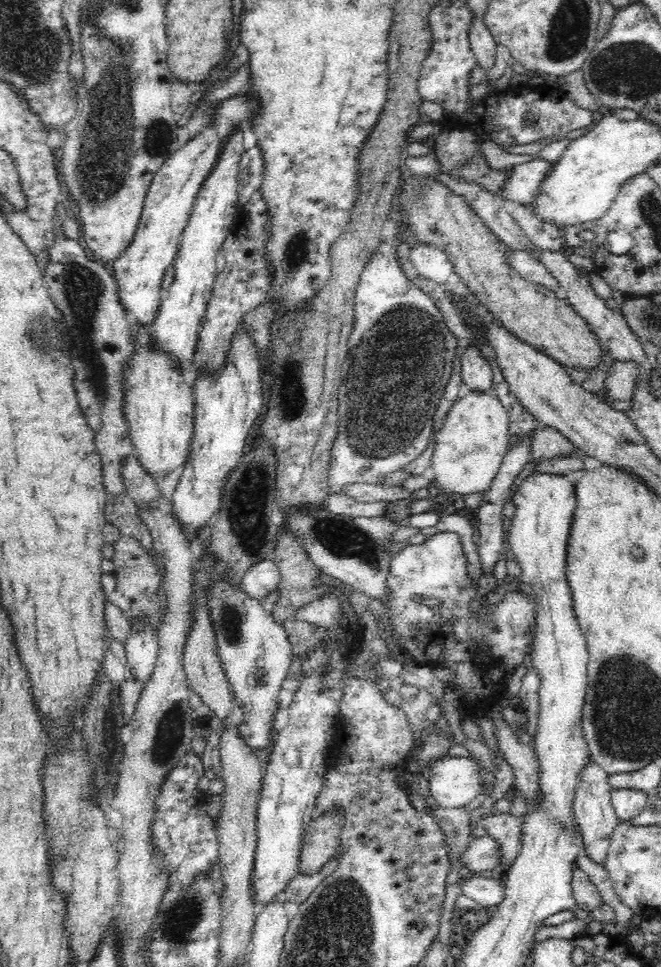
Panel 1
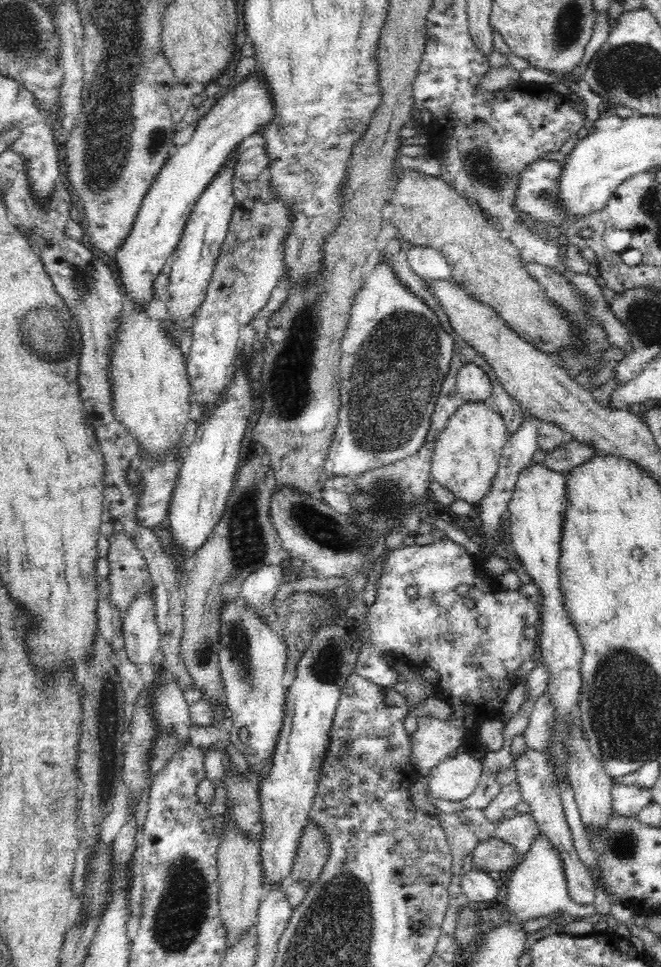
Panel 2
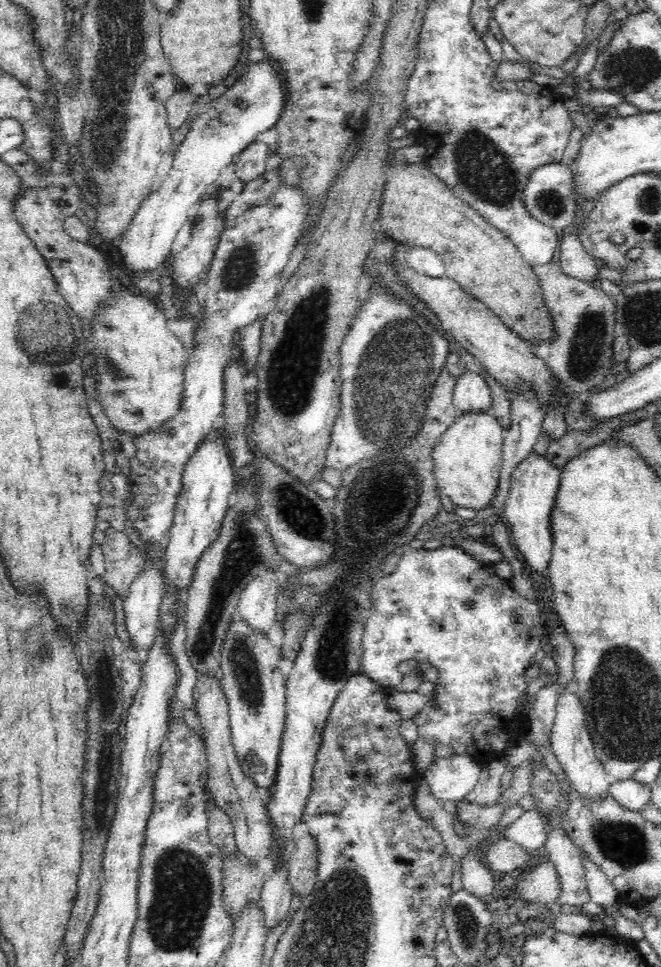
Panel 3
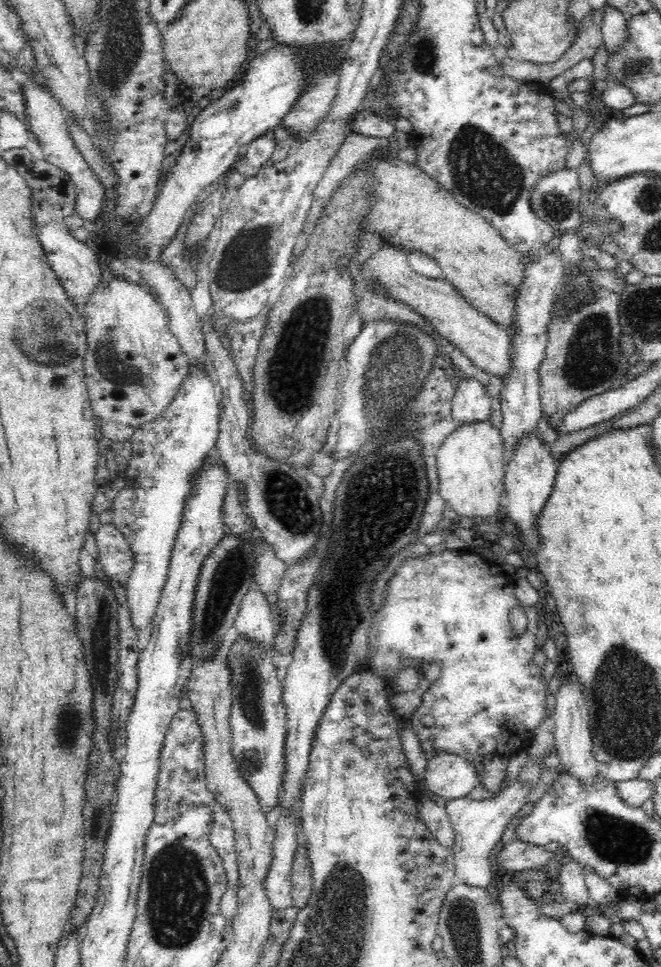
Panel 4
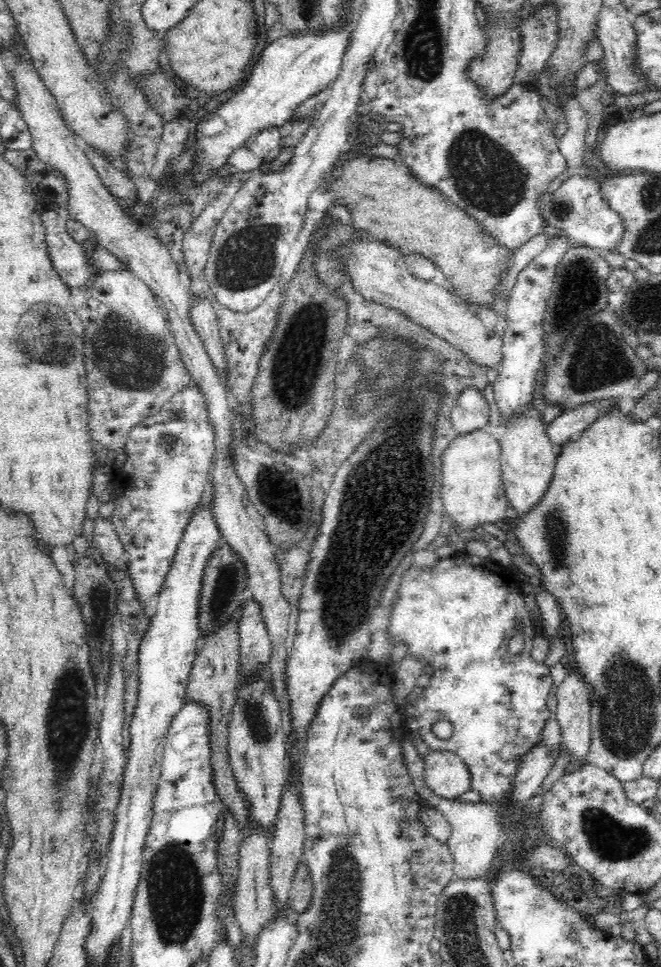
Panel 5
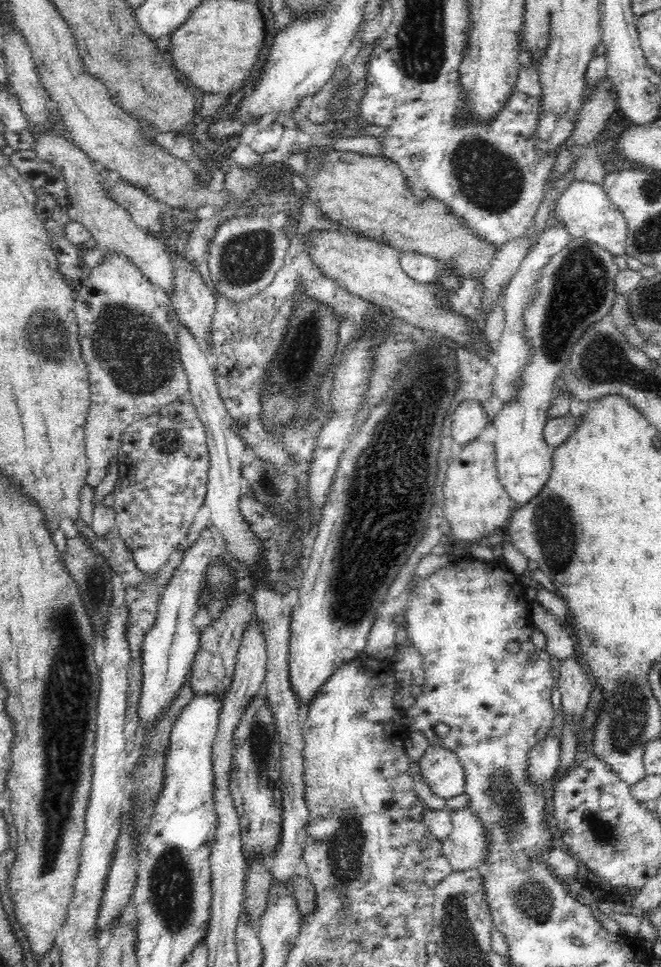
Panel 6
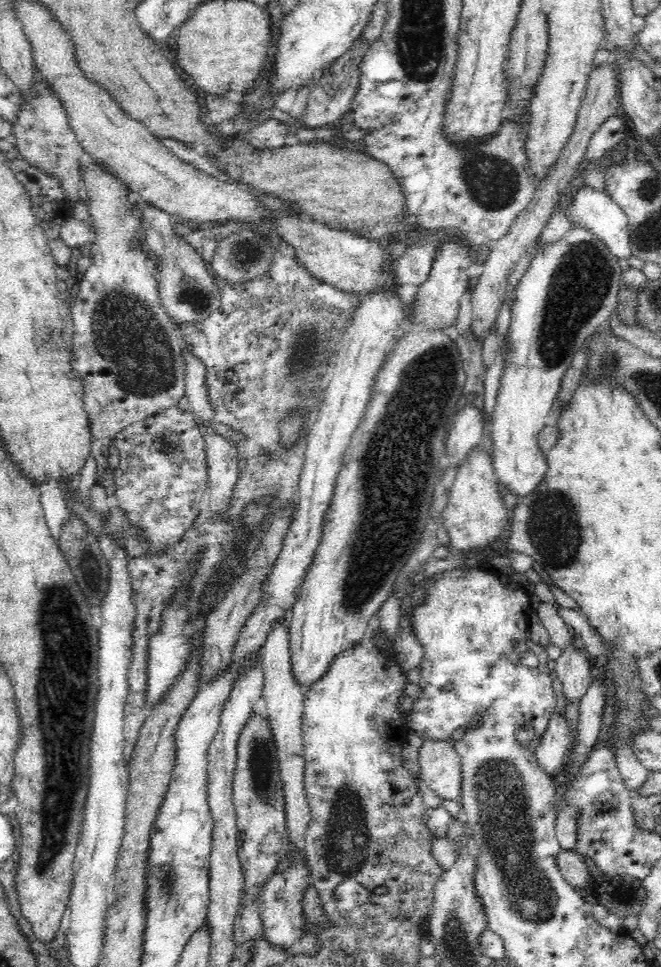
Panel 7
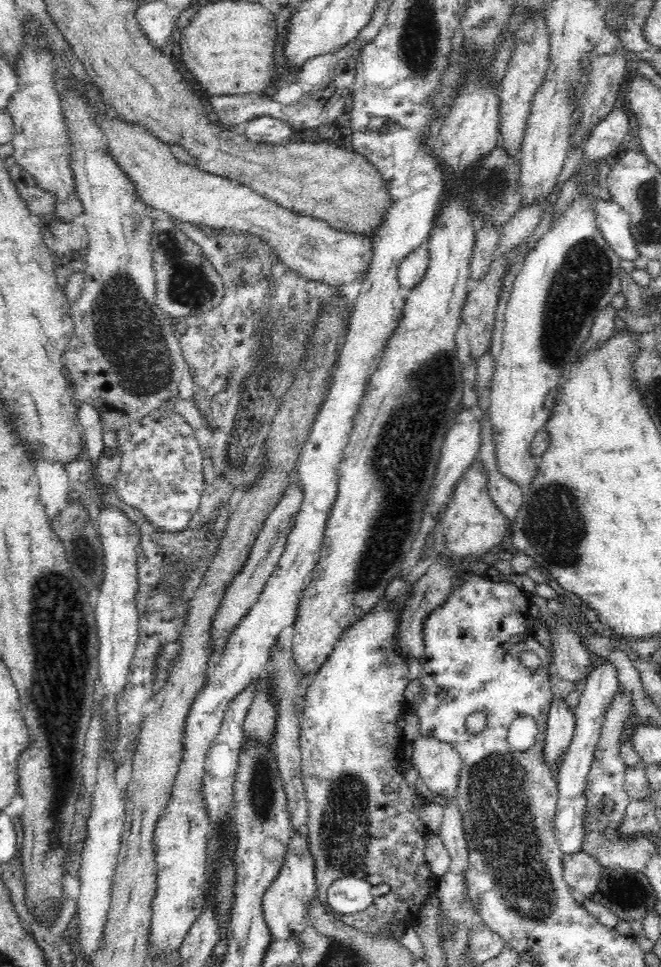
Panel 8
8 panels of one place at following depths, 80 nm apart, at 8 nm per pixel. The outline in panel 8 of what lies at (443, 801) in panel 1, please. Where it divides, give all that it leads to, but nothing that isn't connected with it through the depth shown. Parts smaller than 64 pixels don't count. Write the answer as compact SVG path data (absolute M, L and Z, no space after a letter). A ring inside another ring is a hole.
M418 736L408 751L425 787L442 799L455 799L461 760L452 744L428 736Z

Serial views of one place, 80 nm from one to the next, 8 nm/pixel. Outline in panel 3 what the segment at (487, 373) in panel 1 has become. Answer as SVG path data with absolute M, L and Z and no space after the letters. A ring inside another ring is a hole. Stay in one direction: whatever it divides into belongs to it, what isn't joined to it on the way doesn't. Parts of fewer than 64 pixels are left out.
M464 372L458 377L453 390L453 403L456 416L460 418L464 413L486 412L491 410L492 393L486 379L474 372Z

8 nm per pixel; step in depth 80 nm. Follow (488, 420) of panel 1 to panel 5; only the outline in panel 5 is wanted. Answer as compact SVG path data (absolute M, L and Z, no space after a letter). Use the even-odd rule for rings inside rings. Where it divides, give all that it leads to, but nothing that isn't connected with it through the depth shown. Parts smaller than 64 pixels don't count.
M486 430L454 438L442 453L441 473L441 499L445 514L453 518L456 526L464 530L486 529L486 524L506 516L509 502L500 468L500 444Z

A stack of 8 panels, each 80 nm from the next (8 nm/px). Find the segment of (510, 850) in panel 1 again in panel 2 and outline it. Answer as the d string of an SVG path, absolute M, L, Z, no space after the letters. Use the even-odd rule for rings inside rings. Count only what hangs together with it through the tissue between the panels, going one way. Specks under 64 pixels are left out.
M520 814L498 822L493 838L511 845L518 855L523 856L528 852L540 831L532 814Z

